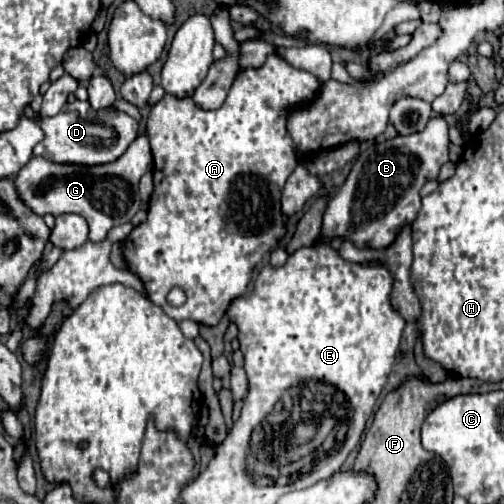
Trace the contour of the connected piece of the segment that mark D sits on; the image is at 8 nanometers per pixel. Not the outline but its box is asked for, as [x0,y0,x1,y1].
[34,100,138,166]

